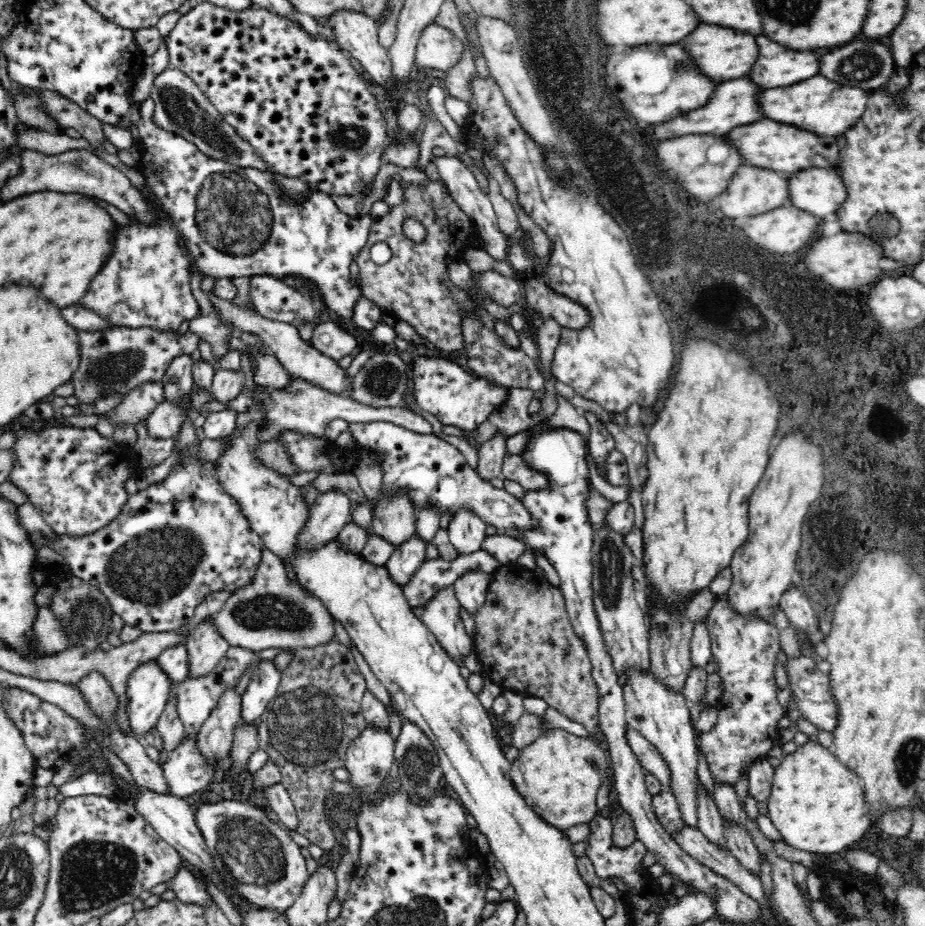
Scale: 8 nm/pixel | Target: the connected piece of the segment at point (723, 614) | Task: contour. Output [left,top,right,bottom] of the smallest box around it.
[697,594,786,786]

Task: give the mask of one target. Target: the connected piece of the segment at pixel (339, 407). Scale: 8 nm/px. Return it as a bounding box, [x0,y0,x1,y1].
[260,379,433,443]

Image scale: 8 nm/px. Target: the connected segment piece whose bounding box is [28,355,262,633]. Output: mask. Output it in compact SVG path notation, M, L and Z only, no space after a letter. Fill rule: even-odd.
M190 355L175 358L166 372L163 395L164 401L184 409L184 420L172 439L175 443L173 451L178 454L178 461L170 468L164 480L130 494L121 514L92 534L28 534L28 541L36 552L41 548L56 551L78 578L100 588L113 612L118 614L126 625L136 627L143 633L177 630L192 620L195 607L211 591L230 591L250 585L262 556L261 538L252 530L241 504L224 490L217 478L217 465L197 456L202 433L194 427L192 412L189 412L187 404L194 388L192 358Z

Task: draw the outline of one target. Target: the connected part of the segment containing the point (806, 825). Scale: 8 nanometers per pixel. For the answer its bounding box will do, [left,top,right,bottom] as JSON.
[767,741,872,855]

